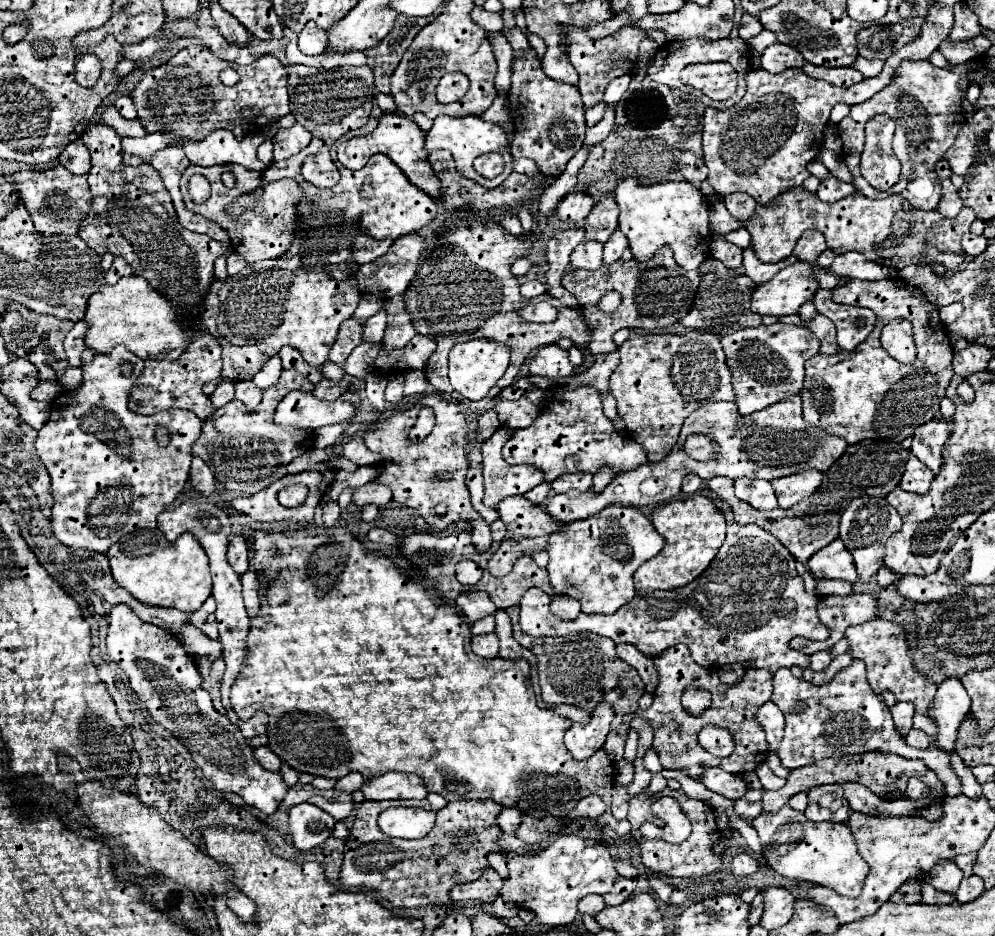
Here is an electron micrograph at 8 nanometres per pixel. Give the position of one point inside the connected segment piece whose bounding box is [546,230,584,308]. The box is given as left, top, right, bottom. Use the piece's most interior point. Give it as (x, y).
(560, 246)

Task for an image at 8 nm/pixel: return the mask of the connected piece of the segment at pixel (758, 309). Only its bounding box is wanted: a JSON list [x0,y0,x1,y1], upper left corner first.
[752,262,816,316]

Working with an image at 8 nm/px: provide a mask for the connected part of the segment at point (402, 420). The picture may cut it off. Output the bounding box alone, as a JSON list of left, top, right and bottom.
[364,396,492,552]

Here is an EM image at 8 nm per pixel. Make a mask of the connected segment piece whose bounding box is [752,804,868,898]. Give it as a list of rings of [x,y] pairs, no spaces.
[[[786,804],[776,814],[762,814],[754,818],[752,826],[760,834],[768,866],[784,878],[828,886],[840,896],[848,898],[856,898],[862,892],[864,880],[868,876],[868,864],[858,854],[848,824],[810,822],[802,812],[796,812]]]

